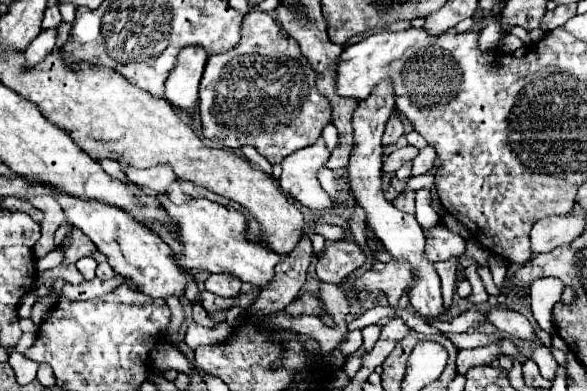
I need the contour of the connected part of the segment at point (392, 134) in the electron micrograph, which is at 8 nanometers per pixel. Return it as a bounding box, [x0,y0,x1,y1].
[384,112,404,146]

